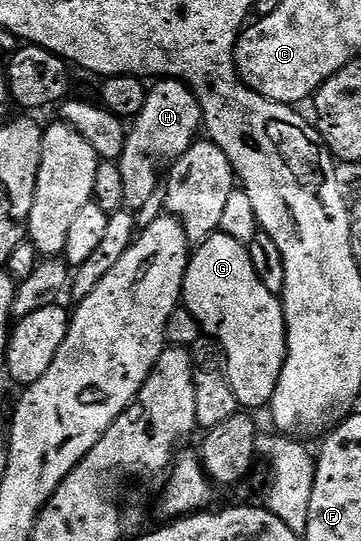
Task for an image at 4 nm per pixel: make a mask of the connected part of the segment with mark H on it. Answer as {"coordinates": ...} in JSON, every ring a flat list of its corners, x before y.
{"coordinates":[[159,78,148,87,145,106,141,106,141,114,137,114,130,125,123,153,117,161,121,170,123,203,128,209,138,210,145,205,161,182,159,167,163,160,171,162,185,154,203,127,203,111,188,84,182,80]]}

